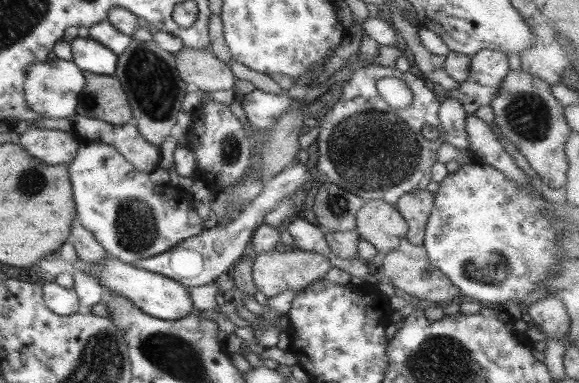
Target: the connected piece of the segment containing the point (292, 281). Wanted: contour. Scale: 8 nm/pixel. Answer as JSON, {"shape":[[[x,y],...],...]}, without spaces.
{"shape":[[[280,244],[272,252],[257,255],[252,267],[253,280],[256,289],[270,299],[288,290],[296,293],[313,282],[320,281],[332,267],[331,260],[323,254],[306,252],[300,248]]]}

